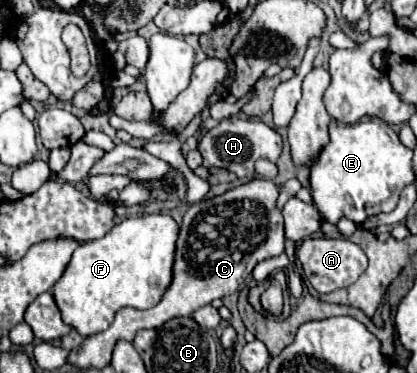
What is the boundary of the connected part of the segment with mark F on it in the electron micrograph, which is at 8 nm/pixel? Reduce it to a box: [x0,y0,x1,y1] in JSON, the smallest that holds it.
[52,214,178,338]

